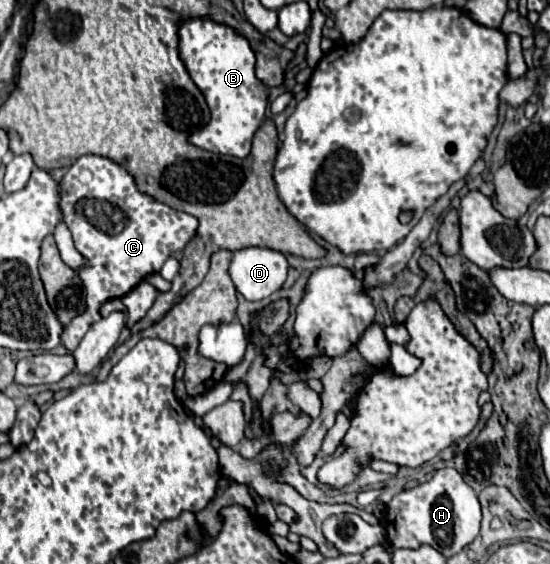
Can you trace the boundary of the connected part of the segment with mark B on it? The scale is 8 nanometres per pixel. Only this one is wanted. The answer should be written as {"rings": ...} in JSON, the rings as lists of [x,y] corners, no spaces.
{"rings":[[[192,19],[180,25],[180,57],[210,107],[210,123],[190,137],[200,149],[244,159],[250,153],[252,137],[268,107],[268,87],[254,75],[254,51],[248,41],[226,25],[210,19]]]}

